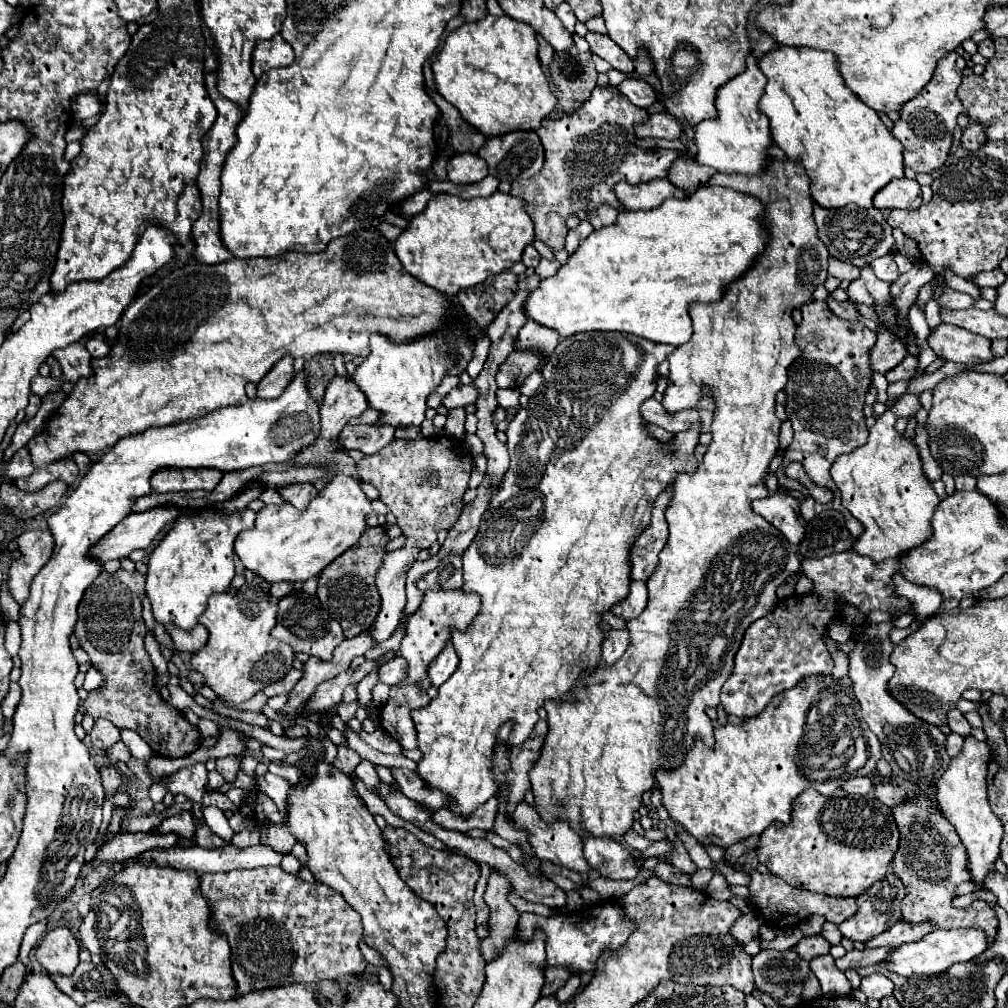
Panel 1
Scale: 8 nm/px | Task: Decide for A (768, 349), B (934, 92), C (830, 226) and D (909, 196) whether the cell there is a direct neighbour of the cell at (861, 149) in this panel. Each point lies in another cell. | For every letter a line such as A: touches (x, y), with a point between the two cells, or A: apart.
A: touches (806, 173)
B: touches (901, 144)
C: touches (841, 207)
D: touches (884, 186)

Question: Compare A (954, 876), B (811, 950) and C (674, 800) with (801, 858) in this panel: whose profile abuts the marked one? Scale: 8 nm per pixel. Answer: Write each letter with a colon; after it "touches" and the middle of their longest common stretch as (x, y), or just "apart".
A: touches (898, 838)
B: apart
C: touches (792, 805)

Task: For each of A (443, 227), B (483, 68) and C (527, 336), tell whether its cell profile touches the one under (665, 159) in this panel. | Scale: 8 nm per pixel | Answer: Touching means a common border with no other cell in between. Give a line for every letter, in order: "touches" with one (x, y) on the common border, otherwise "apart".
A: touches (527, 211)
B: touches (541, 122)
C: apart

